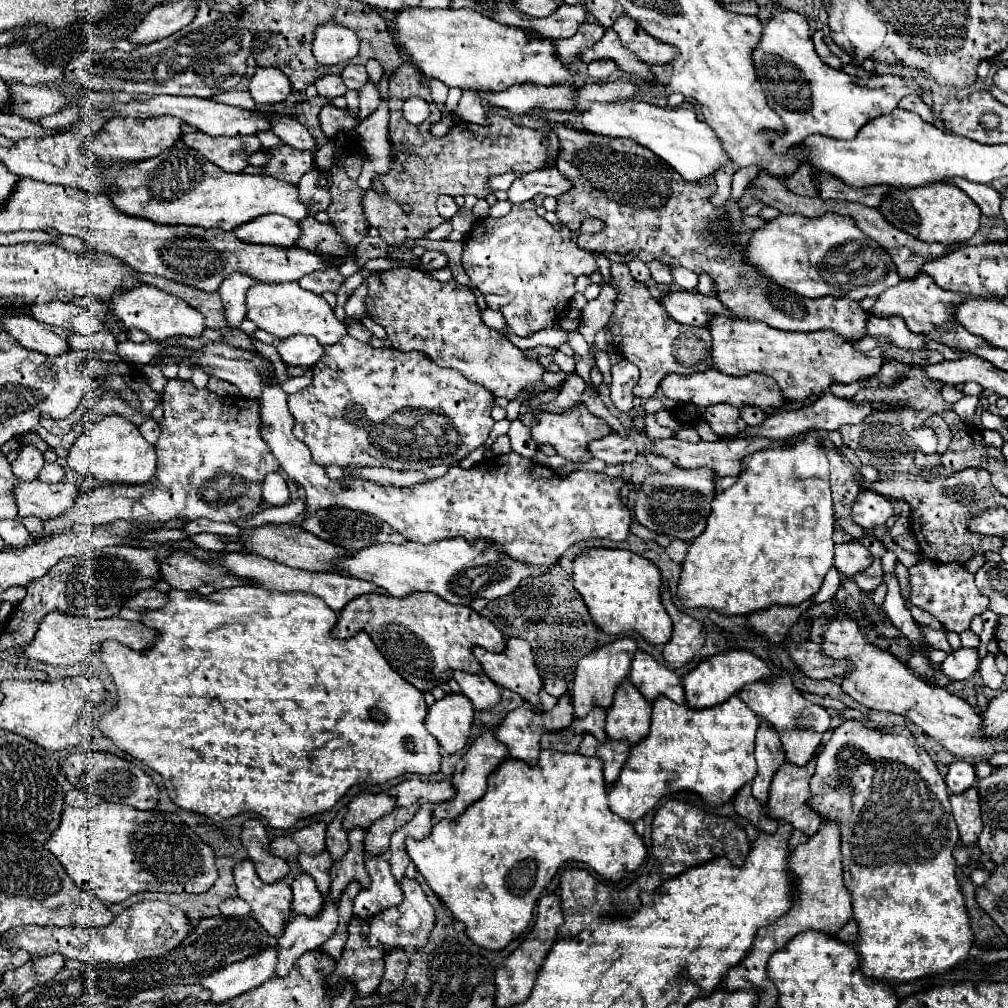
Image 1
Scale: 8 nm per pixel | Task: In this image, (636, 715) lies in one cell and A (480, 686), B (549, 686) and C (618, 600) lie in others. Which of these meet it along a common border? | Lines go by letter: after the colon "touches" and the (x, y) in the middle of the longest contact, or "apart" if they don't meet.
A: apart
B: apart
C: apart

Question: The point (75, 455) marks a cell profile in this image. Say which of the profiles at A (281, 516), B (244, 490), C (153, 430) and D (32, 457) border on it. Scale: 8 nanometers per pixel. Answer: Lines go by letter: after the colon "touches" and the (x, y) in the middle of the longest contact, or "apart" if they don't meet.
A: apart
B: touches (138, 483)
C: touches (144, 437)
D: apart

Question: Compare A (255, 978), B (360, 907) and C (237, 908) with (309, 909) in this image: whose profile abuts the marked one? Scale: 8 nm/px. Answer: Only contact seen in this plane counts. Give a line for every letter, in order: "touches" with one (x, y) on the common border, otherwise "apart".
A: apart
B: apart
C: apart

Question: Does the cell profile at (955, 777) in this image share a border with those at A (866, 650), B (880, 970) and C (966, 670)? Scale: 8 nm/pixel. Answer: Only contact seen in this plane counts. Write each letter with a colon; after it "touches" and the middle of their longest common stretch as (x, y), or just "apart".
A: touches (967, 759)
B: touches (945, 784)
C: apart

